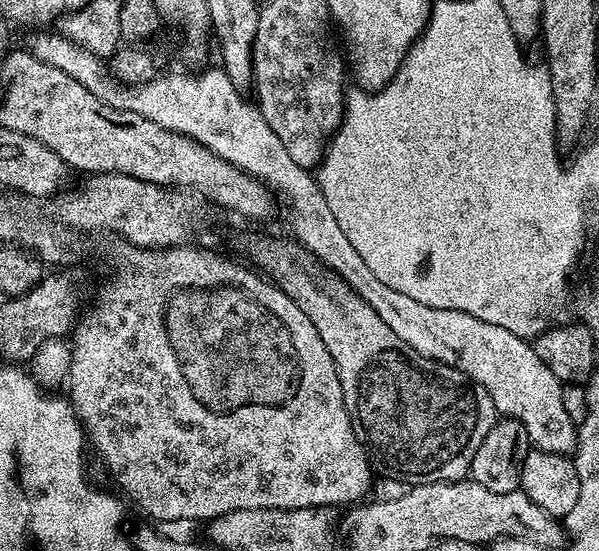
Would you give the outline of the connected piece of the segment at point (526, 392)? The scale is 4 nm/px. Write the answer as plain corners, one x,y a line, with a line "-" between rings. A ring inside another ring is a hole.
52,31
33,32
36,34
30,45
31,53
42,59
42,63
66,71
70,79
78,79
78,83
82,83
86,91
98,95
102,103
115,109
134,111
166,131
194,139
214,155
226,159
226,163
261,181
288,212
288,229
292,232
289,234
294,240
325,269
331,269
341,277
362,300
370,303
370,307
378,311
382,323
386,323
402,343
414,347
414,351
423,357
441,361
482,383
497,414
520,421
535,448
565,455
575,450
578,427
562,403
564,385
554,371
538,359
535,348
525,338
514,335
514,331
506,331
506,327
474,319
474,315
466,315
466,311
426,307
426,303
418,303
418,299
410,299
410,295
394,291
394,287
386,287
382,279
377,279
374,271
366,267
362,255
358,255
354,243
350,243
342,227
338,227
338,219
334,219
328,198
322,195
315,176
290,159
286,147
282,147
282,139
274,135
259,108
249,98
249,102
244,98
245,94
224,74
223,68
204,67
199,71
188,71
192,73
168,73
140,85
125,85
112,76
109,66
101,58
86,51
86,47
74,43
59,31
48,32

